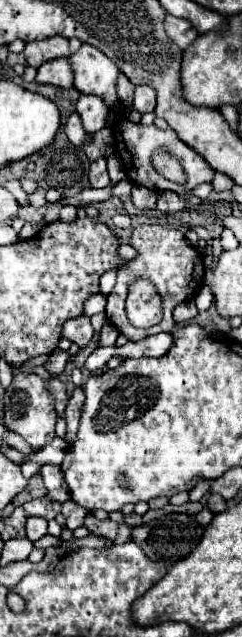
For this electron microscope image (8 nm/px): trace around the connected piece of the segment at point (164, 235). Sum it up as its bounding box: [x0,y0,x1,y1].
[106,224,204,342]

